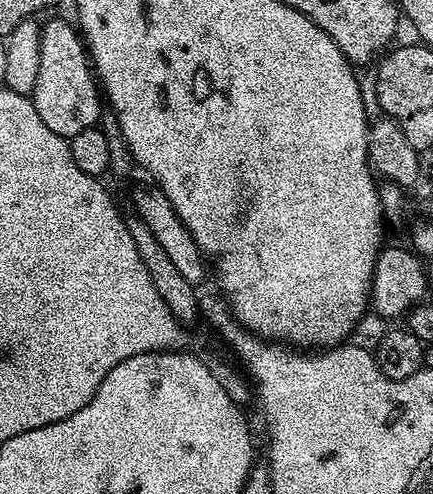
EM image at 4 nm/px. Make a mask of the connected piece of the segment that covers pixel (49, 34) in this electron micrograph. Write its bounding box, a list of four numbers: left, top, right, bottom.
[33,19,101,140]

